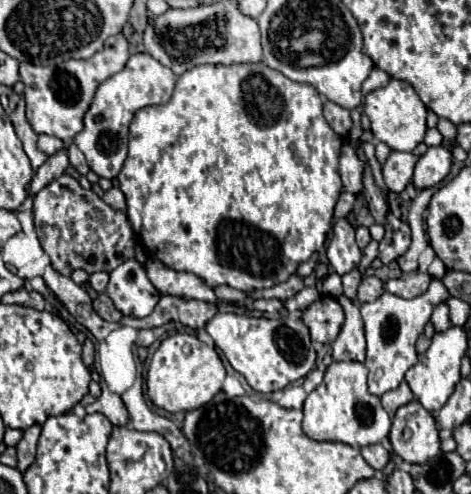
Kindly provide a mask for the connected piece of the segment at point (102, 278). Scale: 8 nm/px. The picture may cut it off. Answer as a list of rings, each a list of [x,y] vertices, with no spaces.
[[[93,273],[93,275],[89,277],[89,285],[91,285],[95,291],[99,291],[99,293],[103,293],[103,291],[107,289],[107,283],[109,283],[109,275],[107,275],[107,273]]]

